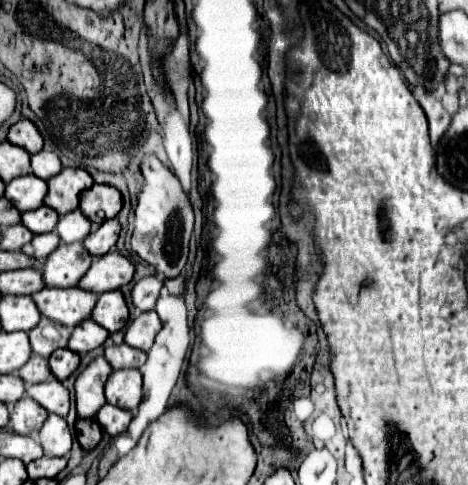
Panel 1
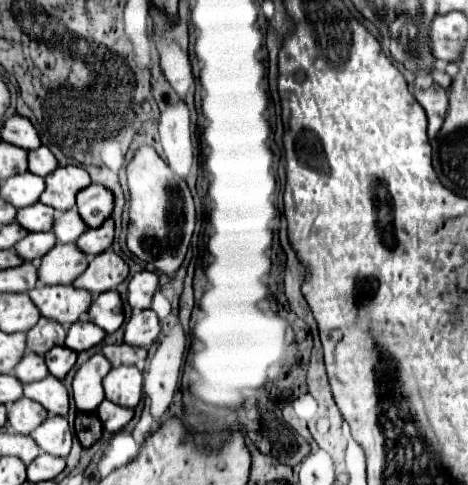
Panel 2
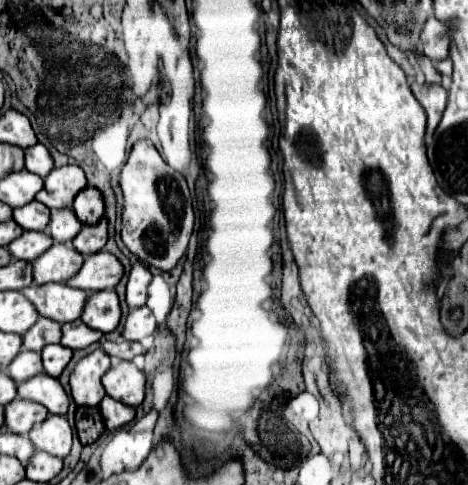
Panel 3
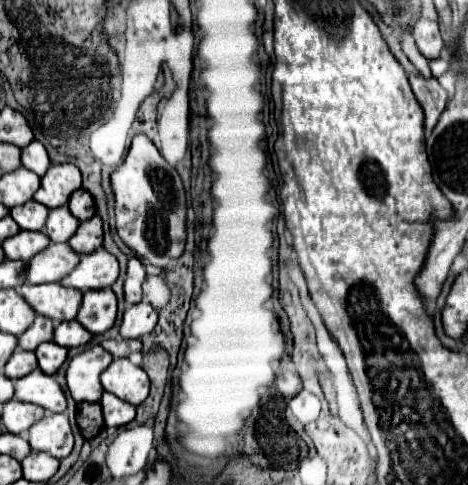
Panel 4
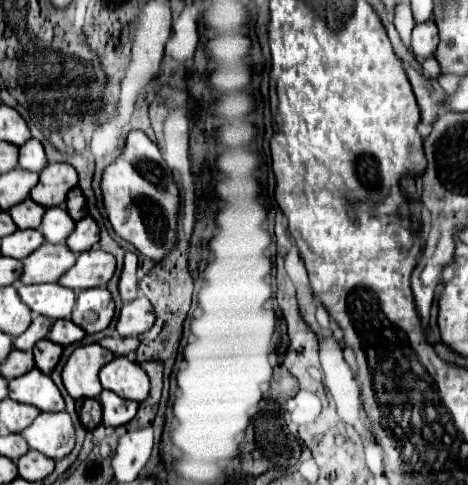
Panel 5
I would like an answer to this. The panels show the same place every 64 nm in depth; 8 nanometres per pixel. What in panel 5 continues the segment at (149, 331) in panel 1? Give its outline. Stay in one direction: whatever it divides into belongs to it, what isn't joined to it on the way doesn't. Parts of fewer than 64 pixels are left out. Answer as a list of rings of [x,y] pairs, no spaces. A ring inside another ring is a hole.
[[[138,296],[136,300],[124,302],[120,308],[120,316],[116,322],[116,330],[120,336],[138,336],[152,328],[154,310],[146,296]]]

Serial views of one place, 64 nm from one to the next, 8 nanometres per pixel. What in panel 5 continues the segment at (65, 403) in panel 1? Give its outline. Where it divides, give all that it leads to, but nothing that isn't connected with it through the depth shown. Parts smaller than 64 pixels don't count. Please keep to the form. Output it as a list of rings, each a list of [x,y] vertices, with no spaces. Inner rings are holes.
[[[32,368],[24,376],[8,380],[10,398],[22,404],[36,406],[42,412],[64,410],[64,398],[50,376],[42,374],[38,368]]]

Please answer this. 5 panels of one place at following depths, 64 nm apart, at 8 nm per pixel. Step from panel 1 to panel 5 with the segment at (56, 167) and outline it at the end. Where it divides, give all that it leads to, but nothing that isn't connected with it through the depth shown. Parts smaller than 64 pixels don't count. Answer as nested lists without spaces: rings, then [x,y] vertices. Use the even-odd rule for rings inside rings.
[[[30,138],[28,142],[24,142],[20,148],[20,156],[18,156],[18,166],[30,172],[40,172],[46,166],[46,156],[44,156],[44,148],[36,138]]]

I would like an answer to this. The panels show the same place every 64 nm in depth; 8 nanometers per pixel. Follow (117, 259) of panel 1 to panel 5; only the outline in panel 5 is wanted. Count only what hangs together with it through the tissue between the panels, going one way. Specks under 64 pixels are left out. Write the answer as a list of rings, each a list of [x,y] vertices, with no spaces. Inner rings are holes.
[[[100,248],[78,254],[76,264],[60,276],[60,284],[72,290],[86,290],[92,286],[106,286],[116,268],[116,258]]]

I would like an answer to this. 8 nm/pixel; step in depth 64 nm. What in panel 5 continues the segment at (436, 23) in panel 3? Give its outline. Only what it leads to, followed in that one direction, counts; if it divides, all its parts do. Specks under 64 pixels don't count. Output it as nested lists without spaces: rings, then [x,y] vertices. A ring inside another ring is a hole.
[[[430,20],[426,24],[416,24],[412,30],[412,52],[418,58],[428,58],[438,46],[438,28]]]

